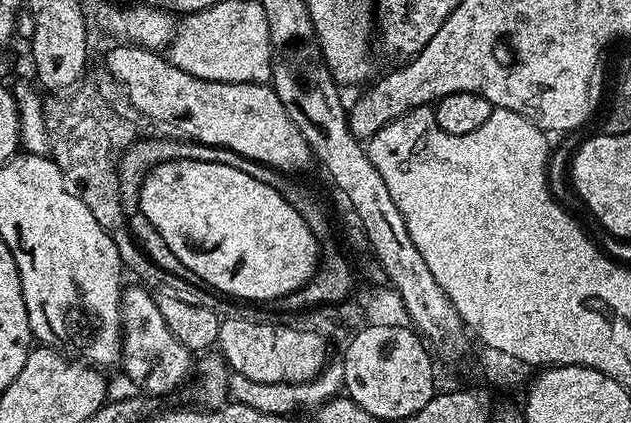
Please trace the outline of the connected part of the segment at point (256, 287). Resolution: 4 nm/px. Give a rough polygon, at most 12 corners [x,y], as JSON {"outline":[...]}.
{"outline":[[232,165],[137,188],[198,283],[262,305],[320,267],[309,222]]}

